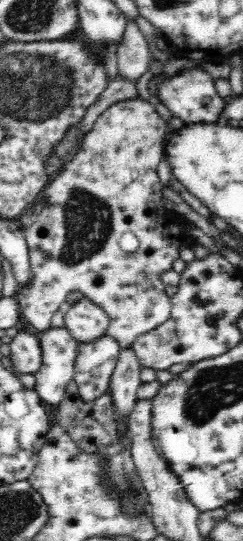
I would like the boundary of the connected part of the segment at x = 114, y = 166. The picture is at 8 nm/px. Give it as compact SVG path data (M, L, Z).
M147 95L116 101L95 120L79 148L41 192L40 199L47 203L36 221L23 228L32 278L16 292L19 311L38 330L38 337L51 327L53 314L64 307L70 292L82 292L106 312L110 319L107 336L116 340L121 350L132 348L141 335L170 318L171 298L166 295L160 274L172 269L182 244L193 246L196 240L185 231L188 221L172 215L163 205L164 186L157 166L163 155L164 130L166 123Z

